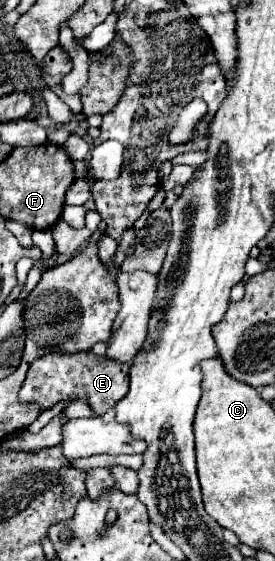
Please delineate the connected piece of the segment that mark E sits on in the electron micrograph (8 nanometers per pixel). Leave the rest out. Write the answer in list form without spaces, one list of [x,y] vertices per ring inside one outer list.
[[[80,353],[74,357],[68,355],[44,355],[32,363],[28,369],[26,381],[18,393],[20,403],[36,403],[40,411],[54,407],[56,403],[72,403],[84,401],[90,405],[96,417],[104,415],[112,409],[124,395],[128,393],[128,365],[112,363],[104,357],[96,357],[92,353]]]

